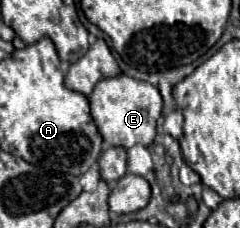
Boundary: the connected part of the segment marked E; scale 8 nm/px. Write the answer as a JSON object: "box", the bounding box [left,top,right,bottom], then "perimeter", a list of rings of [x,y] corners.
{"box":[89,73,163,149],"perimeter":[[[124,73],[115,77],[105,77],[95,85],[93,93],[89,95],[89,103],[91,117],[99,133],[103,135],[103,141],[107,141],[109,145],[129,149],[137,143],[149,145],[155,139],[157,135],[155,123],[161,117],[163,99],[159,95],[159,89],[153,87],[151,83],[127,77]]]}

